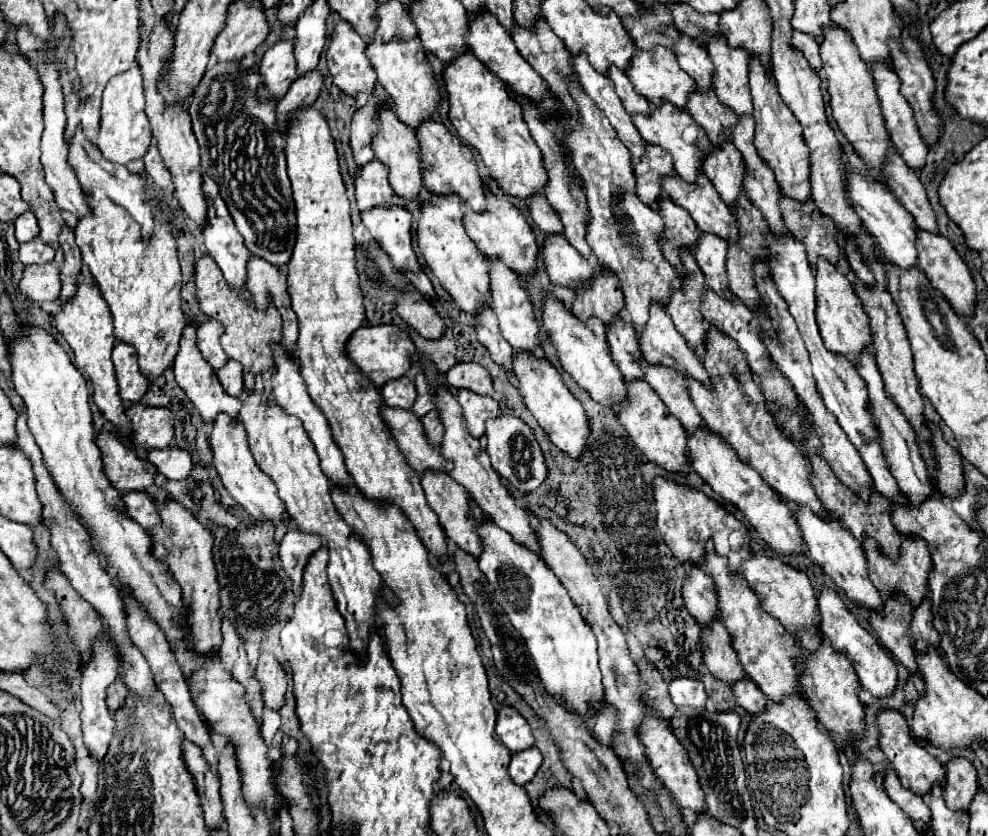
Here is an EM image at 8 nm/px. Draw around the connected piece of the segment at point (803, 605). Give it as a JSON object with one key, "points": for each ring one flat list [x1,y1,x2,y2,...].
{"points":[[756,550,754,556,744,562,744,578,748,586,752,586,754,594,760,600,764,612,772,614,786,630,794,632,800,638,804,650,814,654,820,646,822,630,820,630,820,614,816,606,816,592,806,574,784,566,778,558,768,558,764,552]]}

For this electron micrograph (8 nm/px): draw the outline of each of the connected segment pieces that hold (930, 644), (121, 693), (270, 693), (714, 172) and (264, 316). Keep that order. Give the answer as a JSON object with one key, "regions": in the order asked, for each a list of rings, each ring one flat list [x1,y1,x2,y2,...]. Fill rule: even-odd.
{"regions":[[[928,598,914,608,914,618,912,618,912,634,916,640,916,650,924,654,928,648,940,648,940,634,932,626,932,612,930,612,930,602]],[[116,676,116,680,106,690,106,704,108,704,110,712,118,710,126,702,126,696,128,696,128,688,124,686,124,678]],[[262,652,256,666,256,678,262,682,262,694,266,708,278,710,284,704,286,692,286,672,284,666,274,658,274,654]],[[724,142,724,146,714,146,714,154,710,154,704,162,704,174,718,190,720,198,730,206,732,214,736,214,736,202,740,192,744,190,746,166,740,150,732,142]],[[202,256,194,262,194,282,198,288,198,298,200,298,200,308,214,320,222,322,226,332,222,334,222,346,226,354,232,360,238,360,244,366,244,382,246,382,246,394,254,390,254,378,256,374,262,374,264,370,274,370,272,362,272,350,270,342,280,340,280,330,282,330,282,320,280,314,274,310,272,302,268,302,266,310,256,310,254,300,250,290,240,288,232,290,224,276,220,274,216,262,212,256]]]}

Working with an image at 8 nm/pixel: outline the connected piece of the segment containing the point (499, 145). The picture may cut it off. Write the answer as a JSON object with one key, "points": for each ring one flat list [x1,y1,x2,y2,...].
{"points":[[470,52,464,58,456,58,454,64,448,64,444,70,444,82,450,100,450,122,458,136,478,150,492,180,514,198,528,200,532,194,542,194,548,182,544,158,522,118,522,106,510,98,504,82,486,70,486,66]]}

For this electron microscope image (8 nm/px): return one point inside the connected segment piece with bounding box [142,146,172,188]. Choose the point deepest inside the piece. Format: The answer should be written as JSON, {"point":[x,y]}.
{"point":[155,168]}

